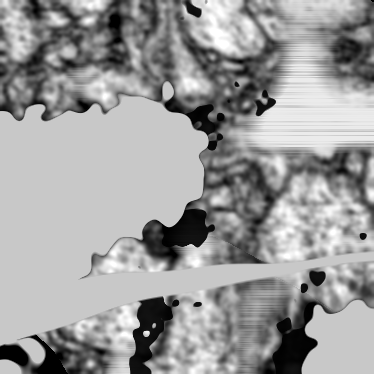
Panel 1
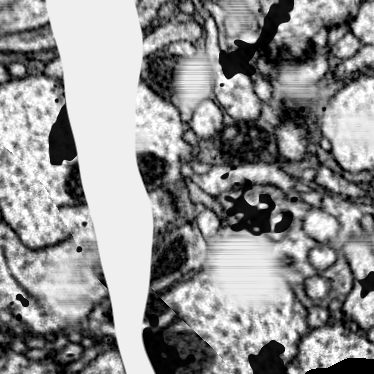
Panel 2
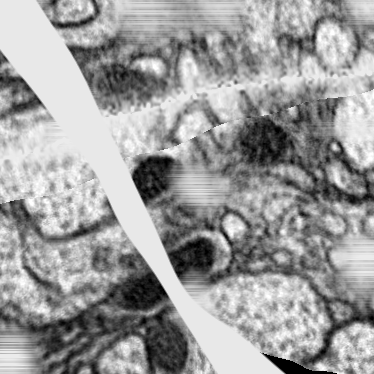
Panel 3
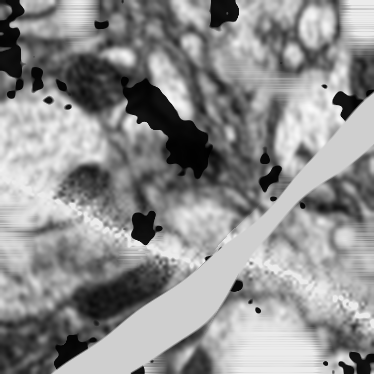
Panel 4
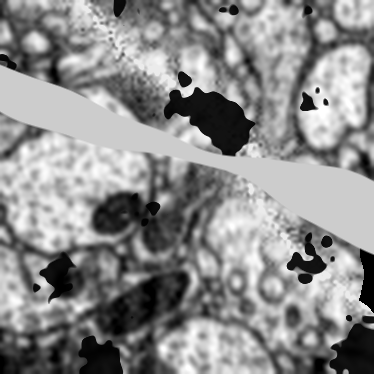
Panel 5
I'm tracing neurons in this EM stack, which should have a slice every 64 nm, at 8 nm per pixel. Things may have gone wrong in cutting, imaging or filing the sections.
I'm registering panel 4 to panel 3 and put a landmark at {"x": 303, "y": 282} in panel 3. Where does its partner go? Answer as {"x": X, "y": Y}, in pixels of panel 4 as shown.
{"x": 295, "y": 306}

